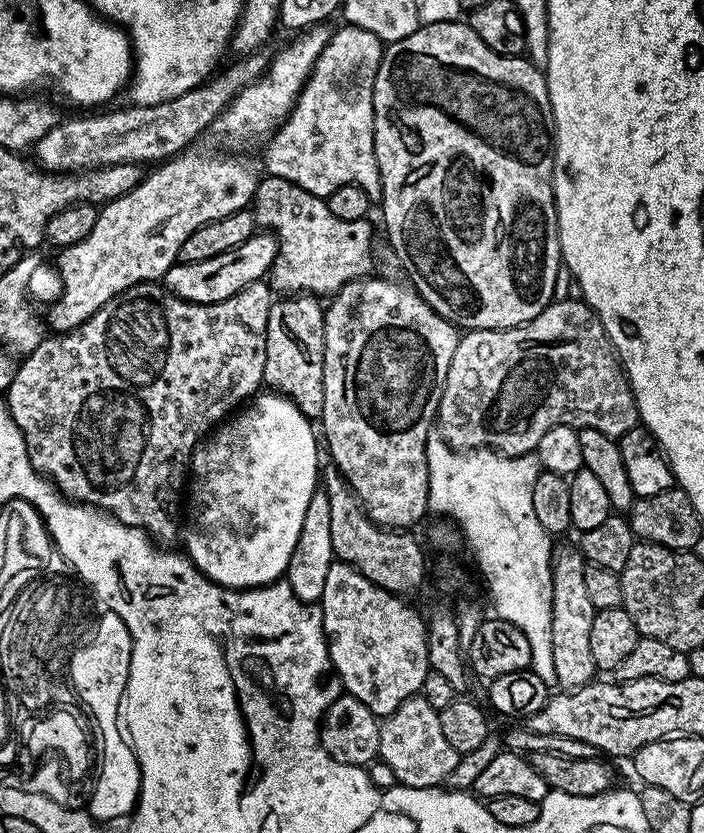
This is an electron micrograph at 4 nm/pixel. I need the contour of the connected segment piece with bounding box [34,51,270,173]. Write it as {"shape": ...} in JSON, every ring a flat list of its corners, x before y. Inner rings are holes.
{"shape":[[263,51,253,52,245,55,233,68,228,68,224,73,213,75,207,82,199,84,194,90,182,94,173,100,167,100,161,104,150,104,147,106,128,106,125,112,104,112,101,116,96,114,80,114,73,120,61,119,55,127,34,146,35,159,39,167,50,173,78,173,87,169,109,167,118,163,134,163,143,165,146,160,152,162,163,162,173,156,179,156,185,148,195,145,196,140,207,128,211,129,216,119,228,109,228,103,235,98,243,88,253,84,260,79,268,70,269,57,264,57]]}

